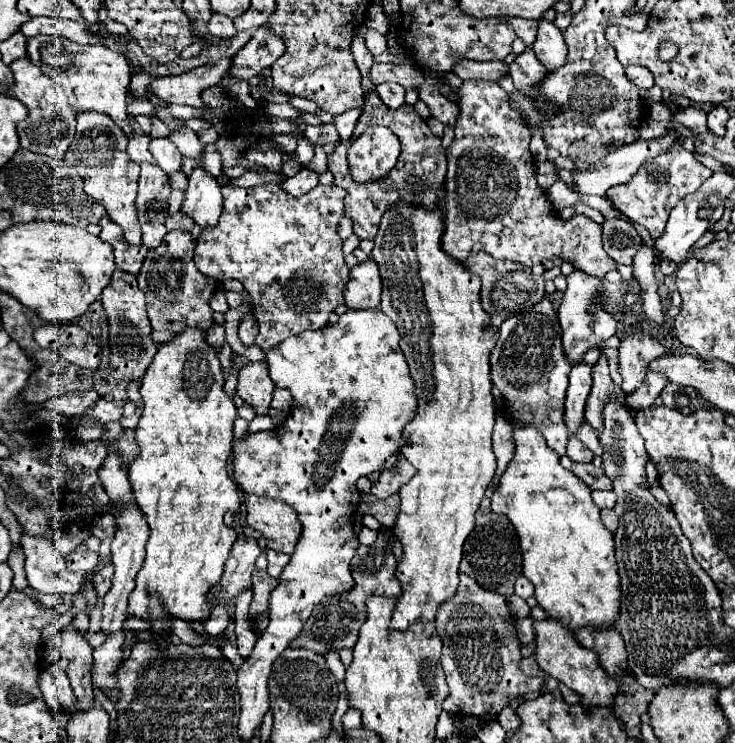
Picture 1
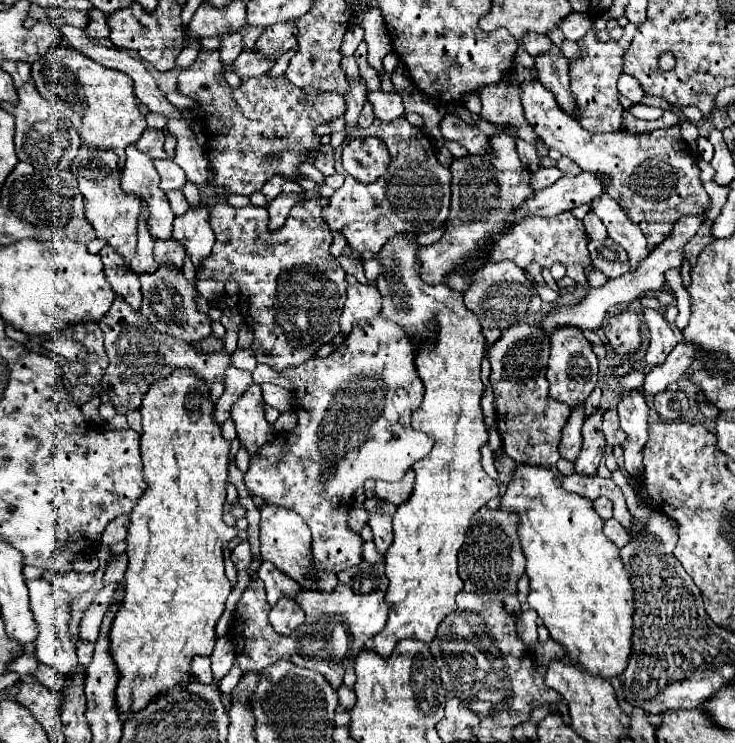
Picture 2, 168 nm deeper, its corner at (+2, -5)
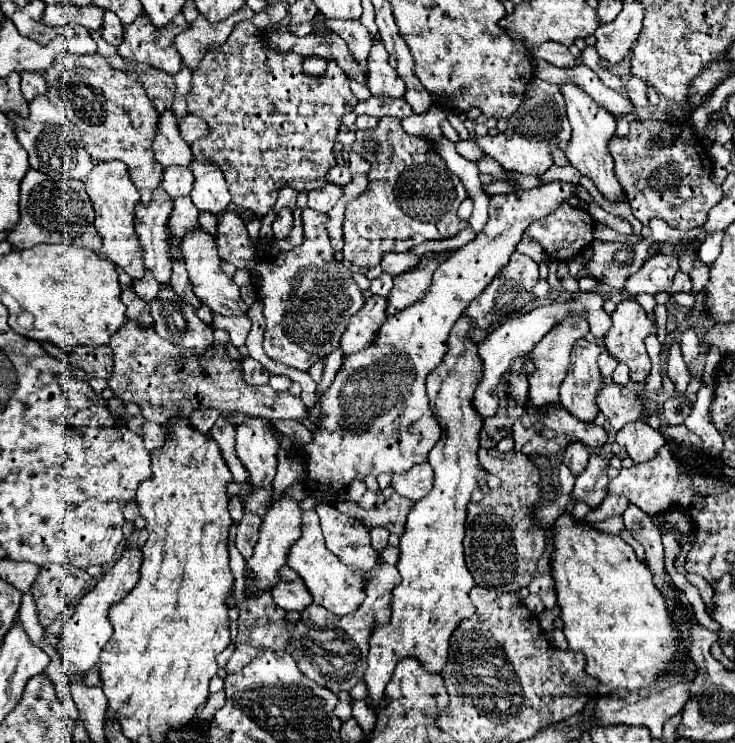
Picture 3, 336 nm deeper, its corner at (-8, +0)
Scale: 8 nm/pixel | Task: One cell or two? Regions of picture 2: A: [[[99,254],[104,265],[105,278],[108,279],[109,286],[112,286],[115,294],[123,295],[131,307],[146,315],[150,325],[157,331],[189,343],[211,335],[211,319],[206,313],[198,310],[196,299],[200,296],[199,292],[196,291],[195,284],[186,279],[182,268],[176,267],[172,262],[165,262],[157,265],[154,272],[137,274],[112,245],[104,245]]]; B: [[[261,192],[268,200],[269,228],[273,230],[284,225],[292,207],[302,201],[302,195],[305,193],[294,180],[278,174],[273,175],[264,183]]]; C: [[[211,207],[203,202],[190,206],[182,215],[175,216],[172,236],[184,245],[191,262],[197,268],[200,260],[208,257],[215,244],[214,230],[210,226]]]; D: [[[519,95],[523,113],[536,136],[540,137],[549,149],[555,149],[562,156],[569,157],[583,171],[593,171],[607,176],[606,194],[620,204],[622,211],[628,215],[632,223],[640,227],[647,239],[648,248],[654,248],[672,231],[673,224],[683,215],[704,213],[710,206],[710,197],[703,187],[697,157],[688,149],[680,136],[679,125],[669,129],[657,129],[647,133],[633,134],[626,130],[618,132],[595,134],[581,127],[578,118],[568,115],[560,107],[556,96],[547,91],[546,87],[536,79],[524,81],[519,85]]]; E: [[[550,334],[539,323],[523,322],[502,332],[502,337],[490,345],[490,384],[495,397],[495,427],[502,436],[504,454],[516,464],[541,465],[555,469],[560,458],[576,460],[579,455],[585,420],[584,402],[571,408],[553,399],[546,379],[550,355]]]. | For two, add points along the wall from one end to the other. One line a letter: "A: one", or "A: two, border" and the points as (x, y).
A: two, border (139, 274), (138, 279), (141, 292), (139, 309)
B: two, border (301, 190), (297, 192), (283, 192), (268, 202)
C: one
D: one
E: two, border (571, 408), (567, 421), (560, 431), (557, 449), (561, 457)

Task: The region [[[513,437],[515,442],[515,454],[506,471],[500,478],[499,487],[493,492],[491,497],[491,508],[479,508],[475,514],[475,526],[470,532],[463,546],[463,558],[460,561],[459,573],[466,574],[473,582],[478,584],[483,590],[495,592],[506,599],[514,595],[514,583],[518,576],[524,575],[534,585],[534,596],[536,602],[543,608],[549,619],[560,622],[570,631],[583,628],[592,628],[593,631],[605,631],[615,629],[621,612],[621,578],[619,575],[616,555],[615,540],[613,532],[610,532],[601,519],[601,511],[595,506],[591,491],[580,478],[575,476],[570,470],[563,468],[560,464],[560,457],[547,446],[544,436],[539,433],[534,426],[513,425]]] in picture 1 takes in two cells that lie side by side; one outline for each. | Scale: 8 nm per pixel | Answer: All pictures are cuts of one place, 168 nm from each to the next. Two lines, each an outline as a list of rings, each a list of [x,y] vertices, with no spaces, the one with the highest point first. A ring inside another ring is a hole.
[[[513,425],[513,437],[515,442],[515,454],[506,471],[500,478],[499,487],[493,492],[491,497],[491,510],[495,513],[505,514],[510,519],[510,522],[516,529],[519,538],[519,546],[522,551],[523,567],[522,575],[534,585],[534,596],[536,602],[543,608],[549,619],[554,619],[560,622],[563,626],[570,631],[583,628],[592,628],[593,631],[605,631],[615,629],[619,615],[621,612],[621,578],[619,575],[616,555],[615,555],[615,540],[613,532],[610,532],[604,525],[601,519],[601,511],[598,506],[595,506],[592,499],[591,491],[580,478],[575,476],[570,470],[563,468],[560,464],[560,457],[547,446],[544,436],[539,433],[538,429],[534,426],[519,426]]]
[[[479,508],[475,514],[475,526],[470,532],[463,546],[463,558],[460,561],[459,573],[466,574],[473,582],[478,584],[483,590],[495,592],[506,599],[514,595],[514,583],[516,578],[521,576],[523,567],[523,558],[519,538],[516,529],[505,514],[495,513],[491,508]]]

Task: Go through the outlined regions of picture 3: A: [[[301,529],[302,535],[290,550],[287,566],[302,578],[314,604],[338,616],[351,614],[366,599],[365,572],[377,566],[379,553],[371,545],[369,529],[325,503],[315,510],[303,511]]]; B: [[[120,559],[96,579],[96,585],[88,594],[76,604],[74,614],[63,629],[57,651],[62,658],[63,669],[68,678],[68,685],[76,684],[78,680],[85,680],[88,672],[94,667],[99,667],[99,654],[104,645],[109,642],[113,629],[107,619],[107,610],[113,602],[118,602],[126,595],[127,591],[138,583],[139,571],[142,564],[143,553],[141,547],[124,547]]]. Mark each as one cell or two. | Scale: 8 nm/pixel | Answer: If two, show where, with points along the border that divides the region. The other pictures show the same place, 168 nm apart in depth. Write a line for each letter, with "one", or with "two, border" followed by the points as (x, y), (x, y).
A: two, border (315, 510), (325, 545), (343, 563), (350, 567), (361, 569), (364, 573)
B: one

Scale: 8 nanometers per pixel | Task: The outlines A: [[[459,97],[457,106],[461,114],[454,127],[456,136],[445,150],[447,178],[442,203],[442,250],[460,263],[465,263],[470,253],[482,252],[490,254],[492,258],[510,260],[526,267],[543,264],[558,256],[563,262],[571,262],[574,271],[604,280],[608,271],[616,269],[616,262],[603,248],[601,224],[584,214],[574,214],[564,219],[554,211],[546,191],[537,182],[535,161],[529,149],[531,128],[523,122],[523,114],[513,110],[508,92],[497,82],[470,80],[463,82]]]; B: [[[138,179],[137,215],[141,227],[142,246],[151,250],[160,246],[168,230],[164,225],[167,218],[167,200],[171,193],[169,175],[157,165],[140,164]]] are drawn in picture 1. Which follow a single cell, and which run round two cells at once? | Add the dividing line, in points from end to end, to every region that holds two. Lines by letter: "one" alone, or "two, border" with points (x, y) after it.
A: one
B: one

